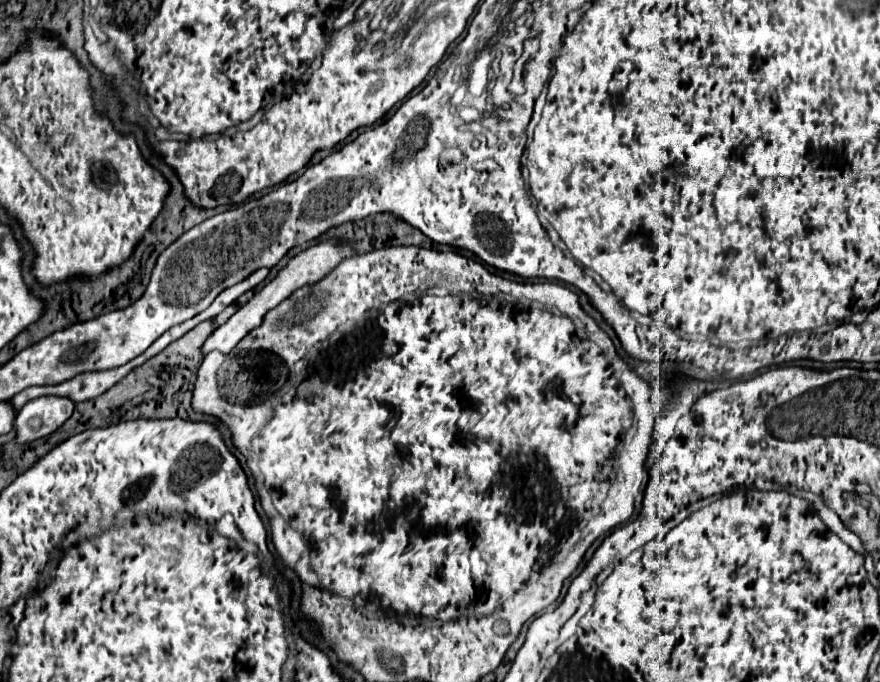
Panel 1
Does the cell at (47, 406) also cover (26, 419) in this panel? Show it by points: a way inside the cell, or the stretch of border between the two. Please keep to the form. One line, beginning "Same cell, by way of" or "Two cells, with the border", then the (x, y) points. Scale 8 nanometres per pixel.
Same cell, by way of (26, 416)

